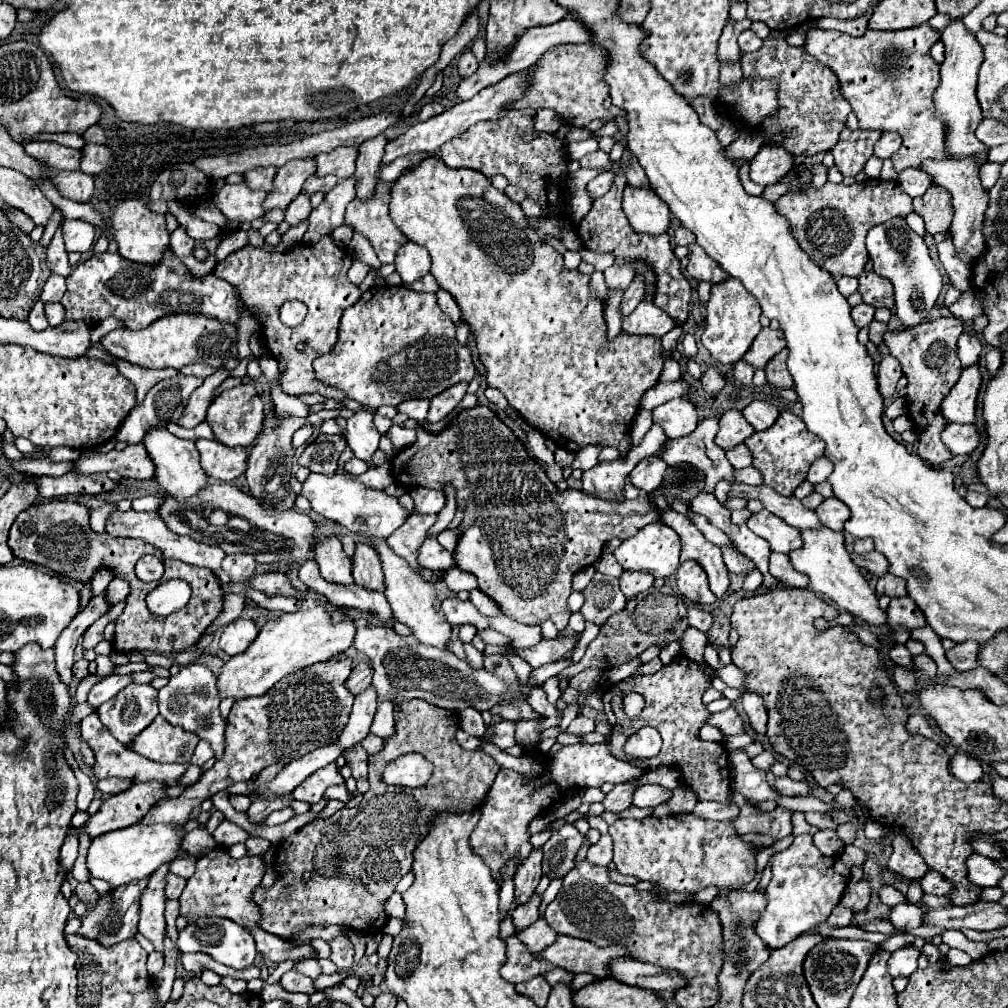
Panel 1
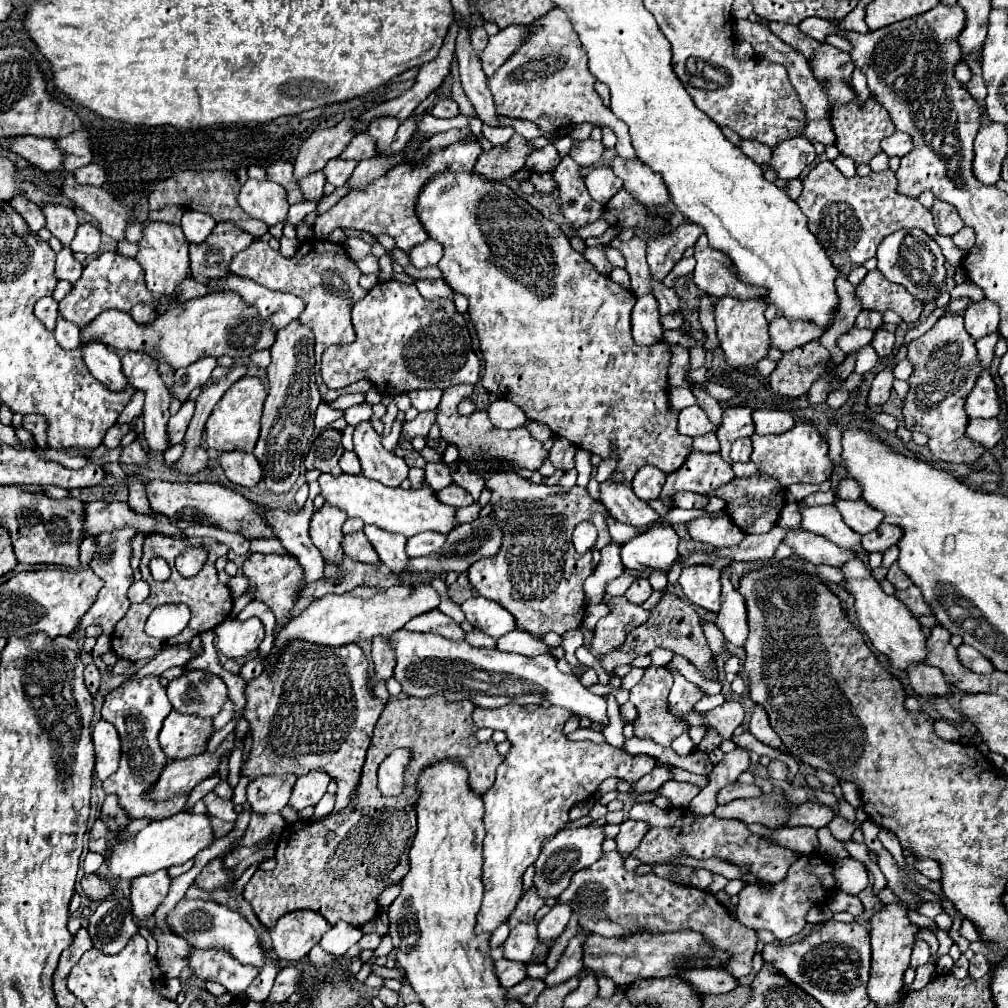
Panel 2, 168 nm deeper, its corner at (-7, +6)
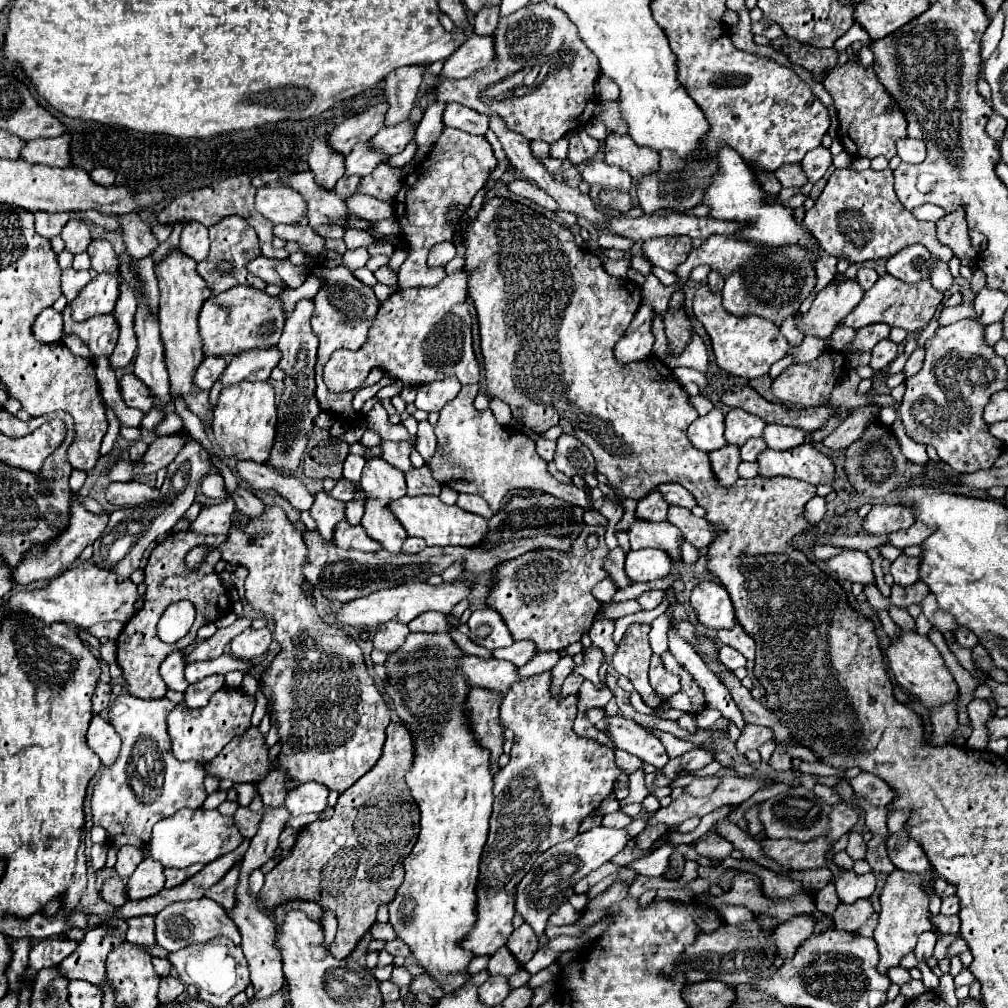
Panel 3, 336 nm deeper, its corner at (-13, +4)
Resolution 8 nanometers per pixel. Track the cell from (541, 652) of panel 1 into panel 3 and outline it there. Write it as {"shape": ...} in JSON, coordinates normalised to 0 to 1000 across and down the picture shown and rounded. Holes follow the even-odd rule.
{"shape":[[[518,635],[518,637],[510,637],[504,643],[494,643],[488,647],[488,651],[492,655],[506,655],[510,661],[520,661],[522,657],[528,655],[530,651],[530,639],[526,635]]]}

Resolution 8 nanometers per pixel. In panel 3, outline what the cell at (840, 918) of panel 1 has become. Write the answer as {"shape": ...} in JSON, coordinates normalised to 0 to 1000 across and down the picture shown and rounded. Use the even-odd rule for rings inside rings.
{"shape":[[[851,893],[847,897],[833,897],[825,909],[827,919],[841,923],[841,925],[849,925],[859,913],[861,909],[867,905],[865,895],[863,893]]]}

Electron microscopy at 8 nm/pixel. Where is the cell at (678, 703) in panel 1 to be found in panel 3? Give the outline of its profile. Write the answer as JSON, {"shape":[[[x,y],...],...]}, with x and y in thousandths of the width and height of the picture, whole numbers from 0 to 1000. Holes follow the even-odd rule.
{"shape":[[[649,649],[645,655],[645,679],[655,690],[667,690],[675,685],[675,673],[659,663],[653,649]]]}

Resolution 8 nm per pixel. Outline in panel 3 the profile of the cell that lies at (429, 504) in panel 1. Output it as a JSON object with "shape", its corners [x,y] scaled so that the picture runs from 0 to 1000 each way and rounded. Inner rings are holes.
{"shape":[[[456,490],[452,500],[454,500],[456,504],[460,504],[462,508],[476,510],[476,512],[480,512],[480,514],[490,512],[490,508],[488,508],[488,506],[486,506],[486,502],[482,500],[482,496],[478,496],[476,492],[468,492],[468,490]]]}

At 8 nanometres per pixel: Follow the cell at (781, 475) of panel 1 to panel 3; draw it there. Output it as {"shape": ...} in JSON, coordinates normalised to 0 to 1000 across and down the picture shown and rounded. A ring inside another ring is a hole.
{"shape":[[[794,440],[786,446],[758,446],[752,452],[754,472],[768,474],[768,472],[782,472],[804,478],[808,482],[825,480],[827,478],[827,460],[825,456],[812,448],[806,440]]]}

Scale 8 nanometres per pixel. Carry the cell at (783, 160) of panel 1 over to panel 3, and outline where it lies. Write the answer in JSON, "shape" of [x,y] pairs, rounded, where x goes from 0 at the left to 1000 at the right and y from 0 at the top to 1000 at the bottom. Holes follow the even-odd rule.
{"shape":[[[812,145],[812,147],[808,147],[808,149],[804,149],[800,155],[798,155],[798,159],[796,159],[796,169],[798,169],[798,173],[802,175],[802,181],[812,181],[817,173],[819,173],[819,169],[825,165],[825,153],[823,153],[823,149],[821,147],[817,147],[817,145]]]}

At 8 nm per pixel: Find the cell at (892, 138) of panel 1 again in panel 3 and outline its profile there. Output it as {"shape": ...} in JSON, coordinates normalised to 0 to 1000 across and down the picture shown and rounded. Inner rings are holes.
{"shape":[[[899,137],[899,139],[891,139],[889,145],[891,145],[891,155],[895,157],[895,161],[913,163],[919,157],[919,143],[915,139]]]}

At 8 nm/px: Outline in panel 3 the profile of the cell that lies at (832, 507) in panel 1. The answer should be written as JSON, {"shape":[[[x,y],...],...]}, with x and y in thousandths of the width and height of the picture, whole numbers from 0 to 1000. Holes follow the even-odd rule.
{"shape":[[[871,500],[857,514],[857,526],[861,530],[883,530],[883,528],[899,526],[907,518],[909,518],[907,508],[903,508],[903,504]]]}

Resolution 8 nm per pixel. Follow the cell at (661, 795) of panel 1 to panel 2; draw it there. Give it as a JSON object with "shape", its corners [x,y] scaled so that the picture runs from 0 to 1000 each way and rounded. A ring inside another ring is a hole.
{"shape":[[[663,774],[659,776],[659,780],[655,780],[655,790],[661,790],[667,800],[671,802],[683,802],[685,794],[694,786],[692,780],[685,778],[685,776],[671,776],[671,774]]]}

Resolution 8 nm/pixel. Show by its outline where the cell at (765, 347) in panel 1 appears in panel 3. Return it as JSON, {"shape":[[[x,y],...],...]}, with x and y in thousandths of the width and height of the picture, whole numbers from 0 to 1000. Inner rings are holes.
{"shape":[[[831,274],[831,278],[823,280],[817,288],[813,288],[806,300],[806,306],[800,313],[790,313],[792,325],[800,333],[810,333],[810,335],[821,335],[829,323],[831,317],[835,319],[843,308],[851,304],[855,298],[857,288],[849,278]]]}

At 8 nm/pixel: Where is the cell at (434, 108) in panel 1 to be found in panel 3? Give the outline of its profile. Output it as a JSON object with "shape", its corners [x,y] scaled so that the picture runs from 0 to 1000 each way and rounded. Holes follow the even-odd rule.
{"shape":[[[446,101],[440,109],[440,123],[460,129],[464,133],[482,133],[484,129],[484,117],[458,105],[452,101]]]}

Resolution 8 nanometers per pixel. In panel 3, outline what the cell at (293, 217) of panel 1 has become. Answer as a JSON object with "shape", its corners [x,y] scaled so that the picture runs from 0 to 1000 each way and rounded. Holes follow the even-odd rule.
{"shape":[[[323,135],[312,139],[306,153],[306,163],[313,181],[323,188],[331,188],[333,179],[341,175],[341,155],[335,155],[335,151],[331,151],[327,143],[323,143]]]}

